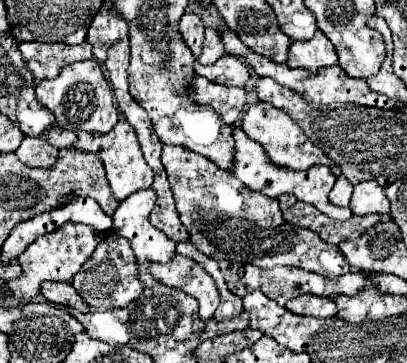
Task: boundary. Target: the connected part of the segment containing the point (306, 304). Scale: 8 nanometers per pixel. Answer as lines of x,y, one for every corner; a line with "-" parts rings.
298,295
290,299
284,307
288,311
294,311
296,315
310,315
320,319
336,315
336,303
330,297
318,297
318,295

